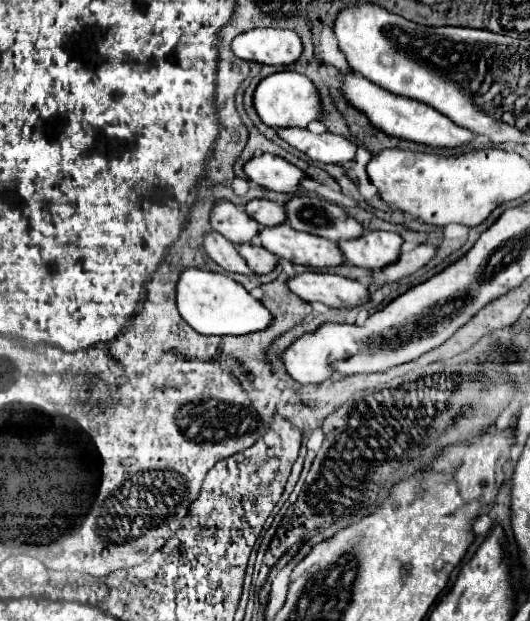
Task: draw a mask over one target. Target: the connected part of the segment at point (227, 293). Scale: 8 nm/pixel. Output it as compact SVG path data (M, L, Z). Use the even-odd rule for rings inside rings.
M185 269L177 283L177 307L181 317L203 335L247 335L263 331L273 323L271 311L245 291L243 285L223 273Z

